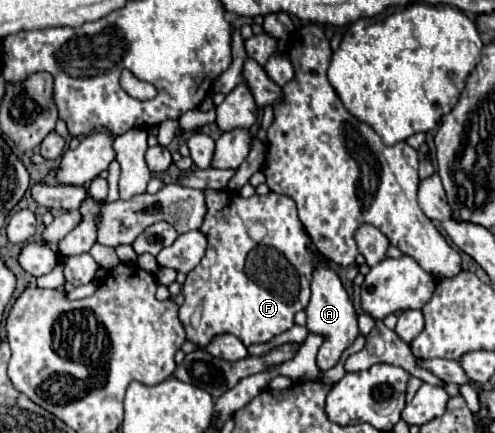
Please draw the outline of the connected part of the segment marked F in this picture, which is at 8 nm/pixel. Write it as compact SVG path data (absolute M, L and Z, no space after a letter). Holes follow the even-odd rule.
M205 191L207 197L207 215L201 231L207 235L207 251L201 263L187 273L187 279L181 287L185 303L179 307L179 319L185 327L187 341L205 349L213 337L231 333L239 337L245 345L267 343L275 335L291 329L293 315L307 307L311 297L311 279L313 279L313 251L309 247L309 235L303 223L297 217L297 205L291 197L279 193L253 195L243 199L237 193L229 191ZM201 305L201 323L197 329L189 327L189 317Z

